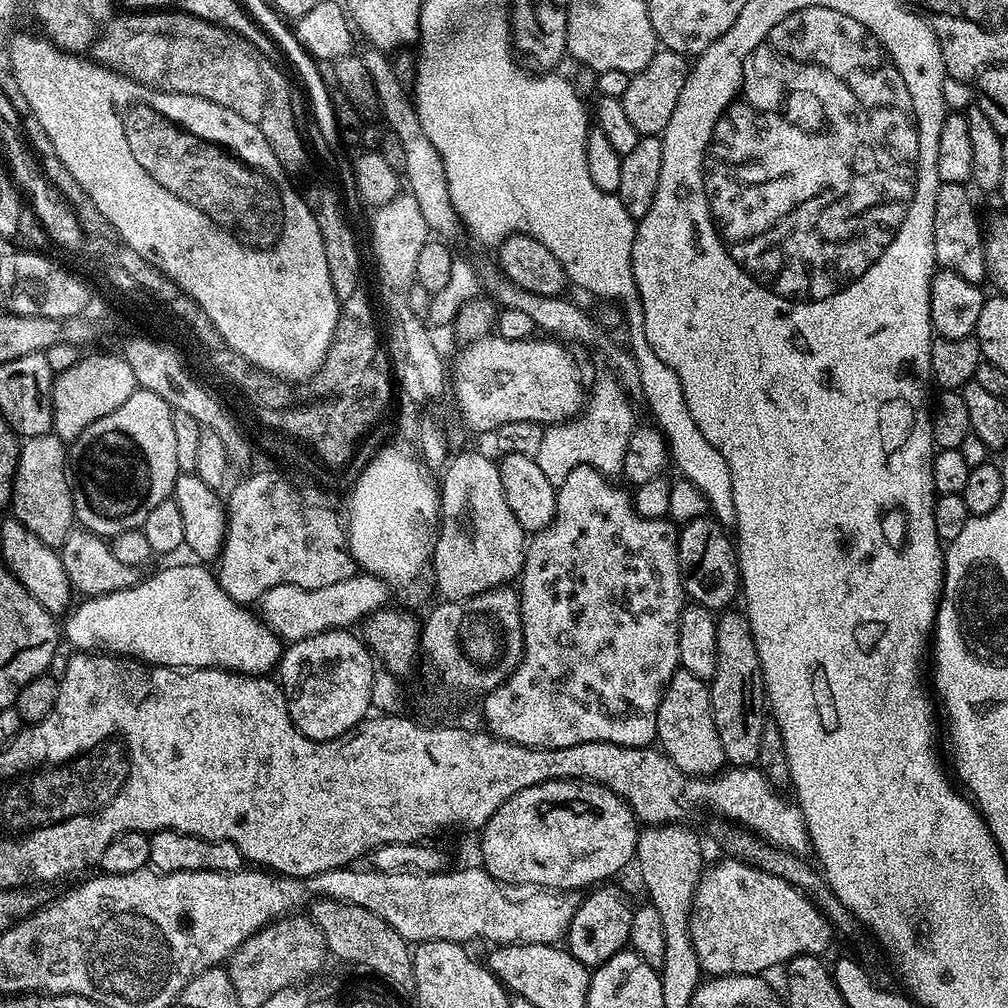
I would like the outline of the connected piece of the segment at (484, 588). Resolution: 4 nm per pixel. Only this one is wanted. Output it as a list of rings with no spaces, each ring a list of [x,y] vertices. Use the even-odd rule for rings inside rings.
[[[480,452],[455,456],[447,461],[444,485],[438,488],[440,526],[432,551],[436,588],[448,602],[468,600],[515,581],[524,570],[526,551],[526,533],[506,502],[499,463]]]

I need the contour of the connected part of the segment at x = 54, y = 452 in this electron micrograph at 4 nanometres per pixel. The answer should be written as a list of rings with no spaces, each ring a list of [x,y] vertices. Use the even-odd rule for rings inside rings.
[[[55,433],[27,437],[21,443],[10,512],[43,544],[59,546],[74,526],[72,492],[67,477],[67,447]]]

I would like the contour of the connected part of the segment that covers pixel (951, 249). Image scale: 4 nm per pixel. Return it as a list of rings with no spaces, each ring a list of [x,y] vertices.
[[[941,184],[934,198],[934,254],[943,271],[954,272],[966,278],[966,282],[980,286],[988,275],[988,263],[984,253],[985,229],[980,229],[976,208],[972,205],[969,189],[962,184]]]

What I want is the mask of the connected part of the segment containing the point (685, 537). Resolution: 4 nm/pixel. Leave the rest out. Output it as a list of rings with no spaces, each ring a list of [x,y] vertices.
[[[705,514],[687,521],[679,529],[676,542],[685,597],[709,610],[727,609],[735,596],[737,599],[740,588],[740,562],[736,559],[736,546],[733,537],[724,532],[727,532],[725,525]]]

